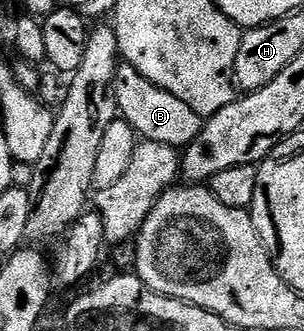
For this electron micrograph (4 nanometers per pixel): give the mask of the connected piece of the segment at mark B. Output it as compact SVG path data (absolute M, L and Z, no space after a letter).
M124 61L118 62L115 73L115 101L120 118L123 118L134 128L136 134L144 141L159 141L159 145L171 145L184 149L199 137L203 126L203 117L191 109L179 97L167 93L167 89L159 89L143 73L139 73L133 66Z

